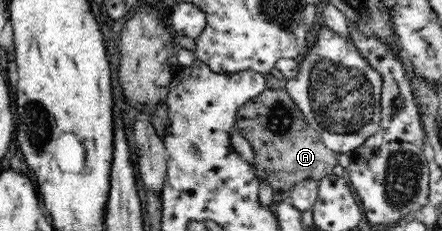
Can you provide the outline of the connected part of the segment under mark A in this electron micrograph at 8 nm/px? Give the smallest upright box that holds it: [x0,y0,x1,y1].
[235,87,339,203]

